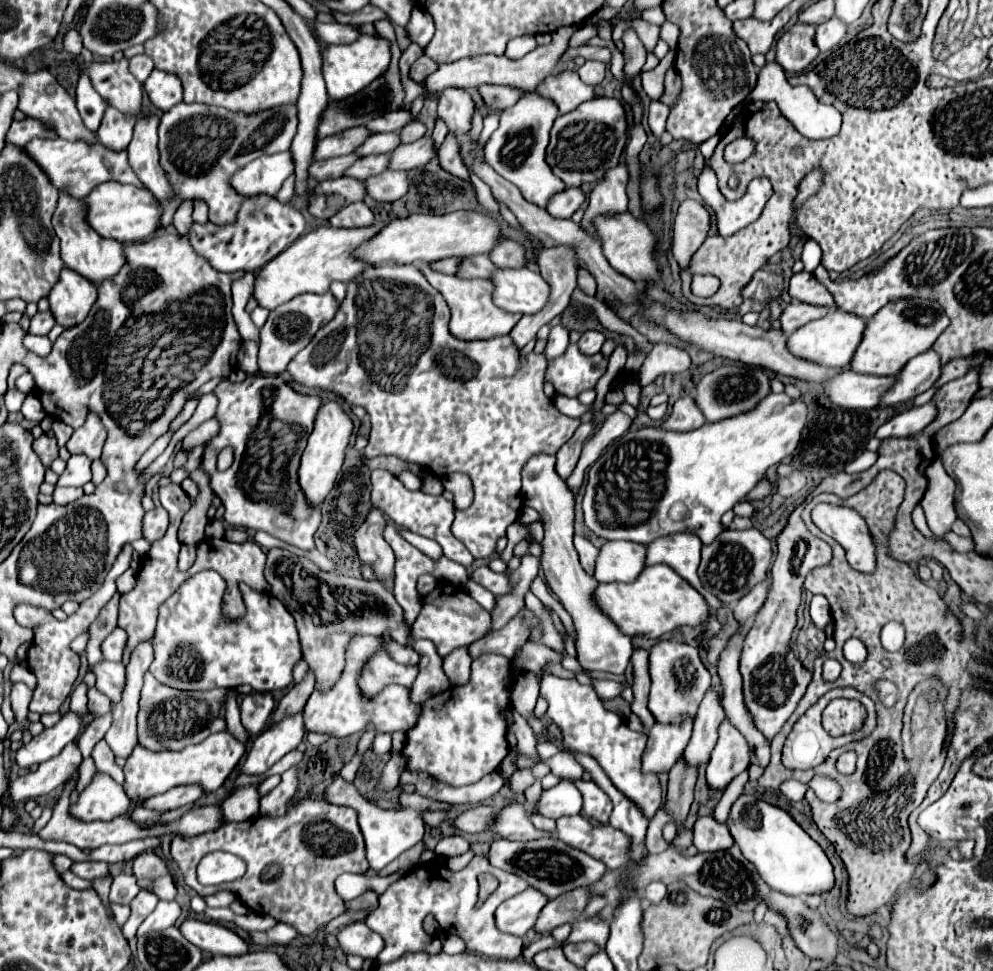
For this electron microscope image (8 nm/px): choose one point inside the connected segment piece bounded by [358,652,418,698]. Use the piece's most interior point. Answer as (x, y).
(381, 671)

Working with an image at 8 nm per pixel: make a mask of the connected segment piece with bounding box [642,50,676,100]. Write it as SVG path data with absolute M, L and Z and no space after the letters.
M670 50L658 64L658 68L650 70L650 72L642 72L642 86L644 86L644 92L647 96L650 96L652 100L658 100L664 92L664 74L666 70L674 64L674 56L676 52Z

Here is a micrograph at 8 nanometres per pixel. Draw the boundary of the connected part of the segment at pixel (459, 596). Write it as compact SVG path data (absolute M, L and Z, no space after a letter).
M440 582L430 594L424 596L422 600L422 610L416 618L416 622L412 624L412 638L420 640L432 640L438 654L444 656L448 652L452 652L454 648L460 646L468 646L480 638L484 638L490 630L492 624L492 616L488 610L484 610L472 596L468 596L468 592L462 586L452 586L448 582Z

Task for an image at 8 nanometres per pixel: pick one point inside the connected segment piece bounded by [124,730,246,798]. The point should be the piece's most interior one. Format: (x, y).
(209, 763)

